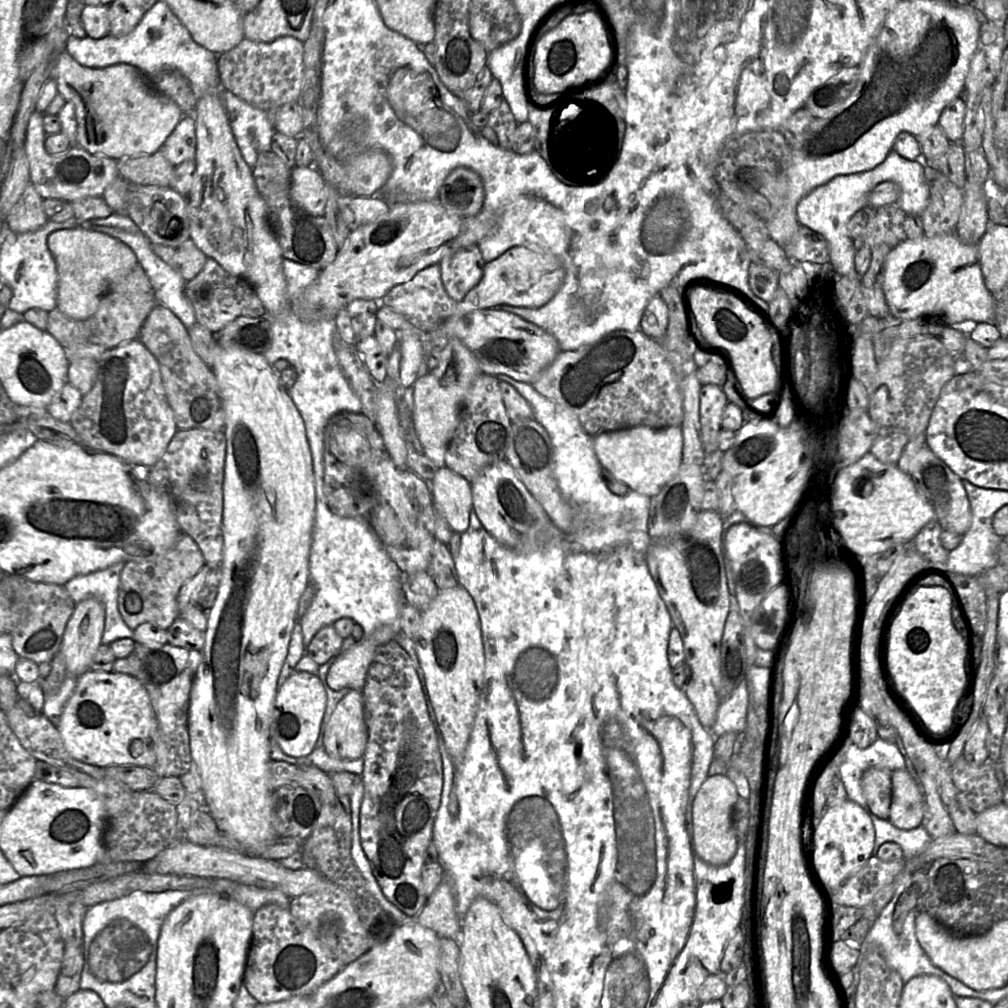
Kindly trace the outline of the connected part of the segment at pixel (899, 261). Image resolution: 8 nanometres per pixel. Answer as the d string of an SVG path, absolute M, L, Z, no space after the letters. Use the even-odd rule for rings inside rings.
M955 233L937 237L907 238L899 243L885 258L882 288L890 314L901 320L933 314L942 315L937 320L944 326L965 320L973 320L976 323L993 323L995 320L996 299L984 283L978 244L965 243L958 239Z

